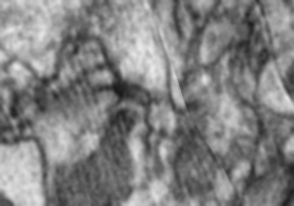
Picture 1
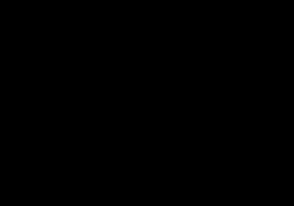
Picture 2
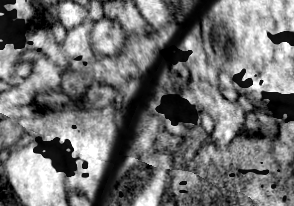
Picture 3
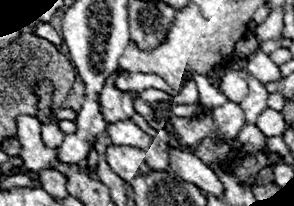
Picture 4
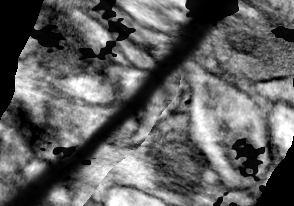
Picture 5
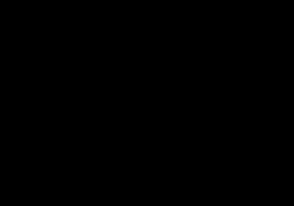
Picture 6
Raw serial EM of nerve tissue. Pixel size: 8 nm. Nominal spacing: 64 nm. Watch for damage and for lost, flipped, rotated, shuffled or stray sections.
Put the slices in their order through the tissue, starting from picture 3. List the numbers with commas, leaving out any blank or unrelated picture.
3, 4, 5, 1

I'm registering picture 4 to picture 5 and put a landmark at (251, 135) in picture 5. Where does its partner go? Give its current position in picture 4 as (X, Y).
(82, 16)

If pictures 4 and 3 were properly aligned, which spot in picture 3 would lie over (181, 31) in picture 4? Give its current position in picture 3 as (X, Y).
(94, 172)

